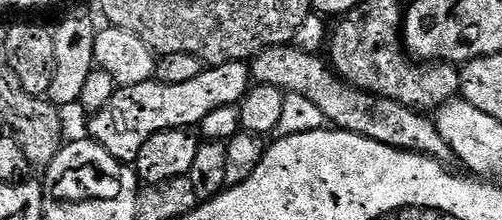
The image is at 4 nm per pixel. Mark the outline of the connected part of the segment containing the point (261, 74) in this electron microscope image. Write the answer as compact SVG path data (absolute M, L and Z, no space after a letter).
M295 44L271 46L251 59L252 81L258 86L270 84L282 91L301 94L314 100L314 104L322 108L325 119L337 130L349 130L358 136L378 140L378 144L386 144L390 148L427 154L445 164L453 161L450 144L442 140L435 121L427 113L412 110L406 104L387 98L384 94L372 94L369 90L351 86L325 59L323 62L320 58L319 53L301 50Z

